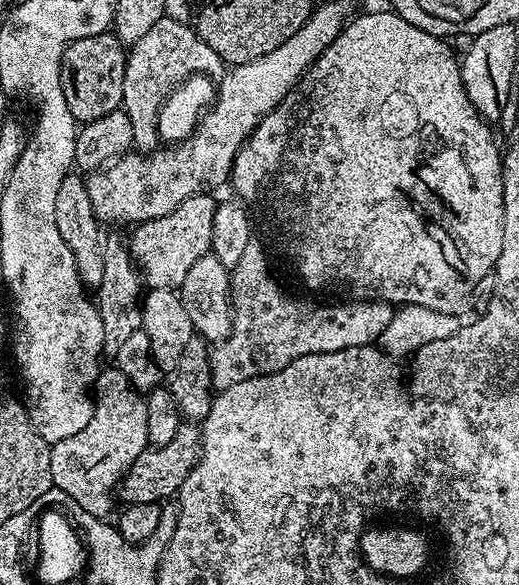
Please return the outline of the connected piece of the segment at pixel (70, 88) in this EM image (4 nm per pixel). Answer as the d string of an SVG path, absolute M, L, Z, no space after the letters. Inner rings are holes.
M113 33L77 39L66 48L62 54L64 75L68 80L66 100L79 124L91 123L121 108L127 54L127 48Z

